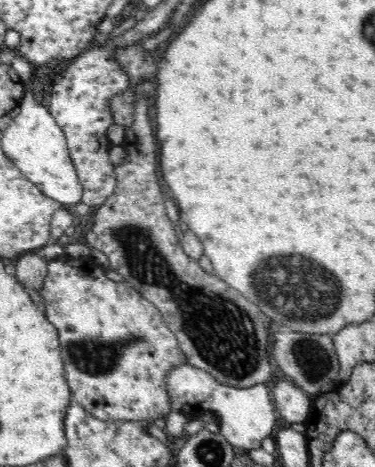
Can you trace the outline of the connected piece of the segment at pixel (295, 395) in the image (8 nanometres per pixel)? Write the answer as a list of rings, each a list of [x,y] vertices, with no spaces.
[[[285,379],[273,382],[272,391],[278,416],[290,424],[305,424],[310,418],[312,404],[308,394]]]

